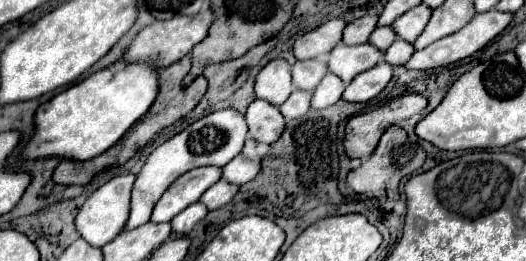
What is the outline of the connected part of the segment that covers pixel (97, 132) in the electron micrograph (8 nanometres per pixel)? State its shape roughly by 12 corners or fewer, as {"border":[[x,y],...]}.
{"border":[[118,60],[40,104],[20,160],[90,160],[150,108]]}

